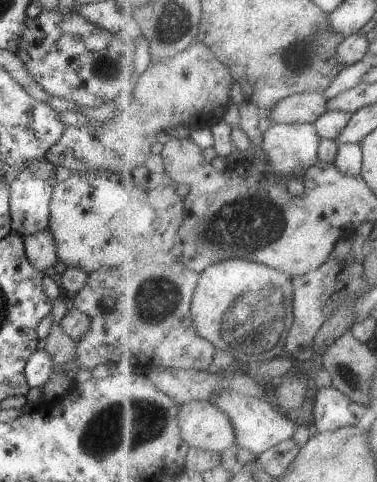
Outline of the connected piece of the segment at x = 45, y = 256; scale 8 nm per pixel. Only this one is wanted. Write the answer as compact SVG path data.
M45 229L23 238L27 258L34 268L47 274L57 264L58 259L53 235Z

